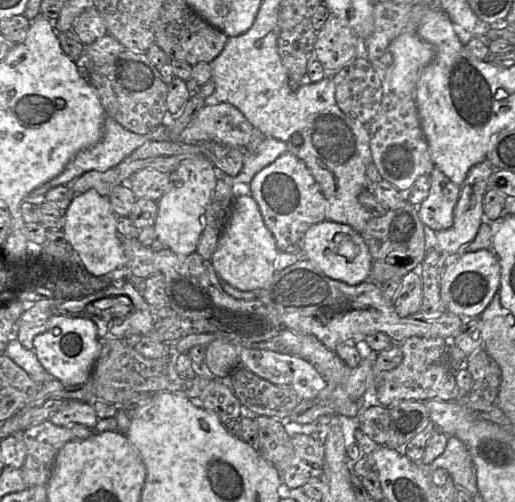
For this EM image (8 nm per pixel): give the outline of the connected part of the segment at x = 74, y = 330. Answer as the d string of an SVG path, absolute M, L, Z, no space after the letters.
M51 315L45 330L35 336L33 349L45 371L65 385L78 385L91 378L94 365L100 354L97 326L87 318Z

